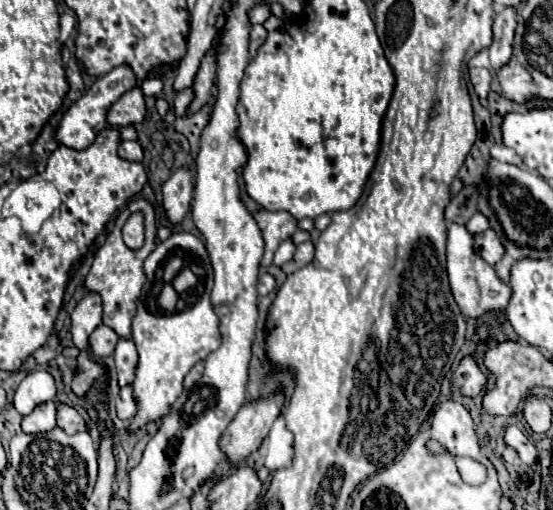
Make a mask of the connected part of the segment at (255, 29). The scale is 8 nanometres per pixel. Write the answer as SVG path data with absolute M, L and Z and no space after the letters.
M261 24L251 26L251 38L249 38L249 58L255 58L257 48L263 44L265 36L267 36L267 30L265 30Z

